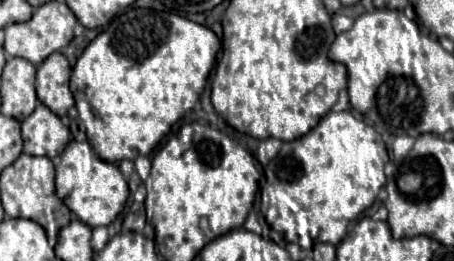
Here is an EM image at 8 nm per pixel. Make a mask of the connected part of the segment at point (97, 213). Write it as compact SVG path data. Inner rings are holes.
M70 141L59 157L53 159L55 165L55 193L58 199L88 227L110 225L118 213L124 209L128 199L128 183L114 163L98 159L90 143Z

